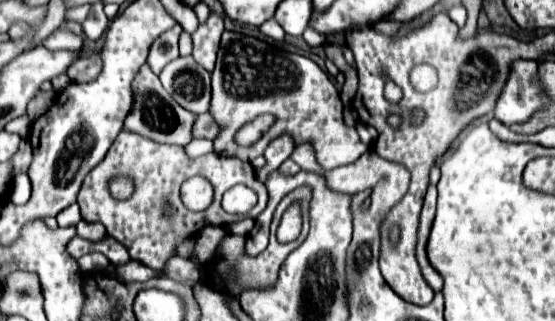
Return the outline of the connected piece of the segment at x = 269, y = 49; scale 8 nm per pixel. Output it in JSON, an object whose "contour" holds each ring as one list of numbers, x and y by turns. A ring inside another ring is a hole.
{"contour":[[224,30,224,34,222,34,222,44,220,44,220,50,218,50,216,68,212,72,212,106,210,106,210,114,214,116,214,120,218,124,224,124,224,130,214,140,216,154,220,154,220,156,236,156,236,158,240,158,244,162,252,162,254,158,262,156,266,144,274,136,284,134,284,132,292,134,298,144,310,140,314,144,316,158,318,158,320,166,326,168,326,170,338,168,338,166,344,166,344,164,352,164,368,150,368,146,358,138,358,132,344,124,340,94,338,94,336,86,332,84,332,80,328,78,328,74,318,64,314,64,310,58,286,52,286,50,282,50,278,46,272,46,272,44,264,42,264,40,258,40,254,36,246,36,246,34,240,34,240,32],[260,114,272,114,276,118,274,124,270,126,270,130,264,132,262,138,258,142,254,142,254,146,238,146,234,142,234,134,246,122,252,122]]}

